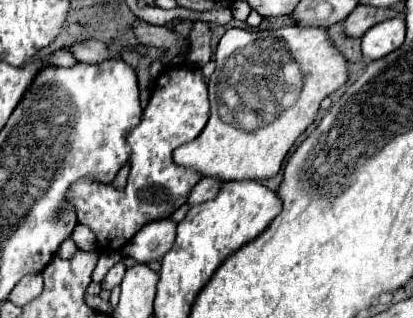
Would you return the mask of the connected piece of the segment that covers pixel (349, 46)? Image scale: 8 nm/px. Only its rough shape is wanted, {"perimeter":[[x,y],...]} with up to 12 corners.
{"perimeter":[[343,23],[327,29],[333,45],[349,59],[361,61],[361,41],[343,33]]}

